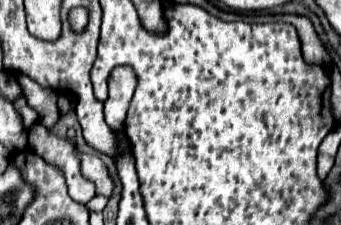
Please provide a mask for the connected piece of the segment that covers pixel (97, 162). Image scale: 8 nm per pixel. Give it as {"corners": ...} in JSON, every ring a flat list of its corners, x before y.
{"corners":[[81,153,79,155,81,159,81,173,85,179,93,181,95,187,97,187,97,195,105,195,109,197,111,191,113,191,113,181,107,173,107,167,103,165,101,159,97,159,95,155,89,155,89,153]]}

